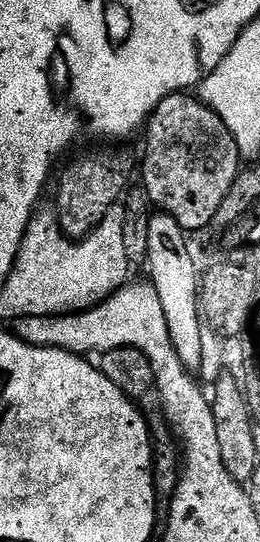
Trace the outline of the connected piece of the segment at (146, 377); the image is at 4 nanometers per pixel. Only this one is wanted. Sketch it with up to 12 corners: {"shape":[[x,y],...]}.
{"shape":[[137,348],[101,354],[99,367],[143,405],[153,442],[157,510],[168,513],[180,480],[176,437],[158,401],[151,362]]}

